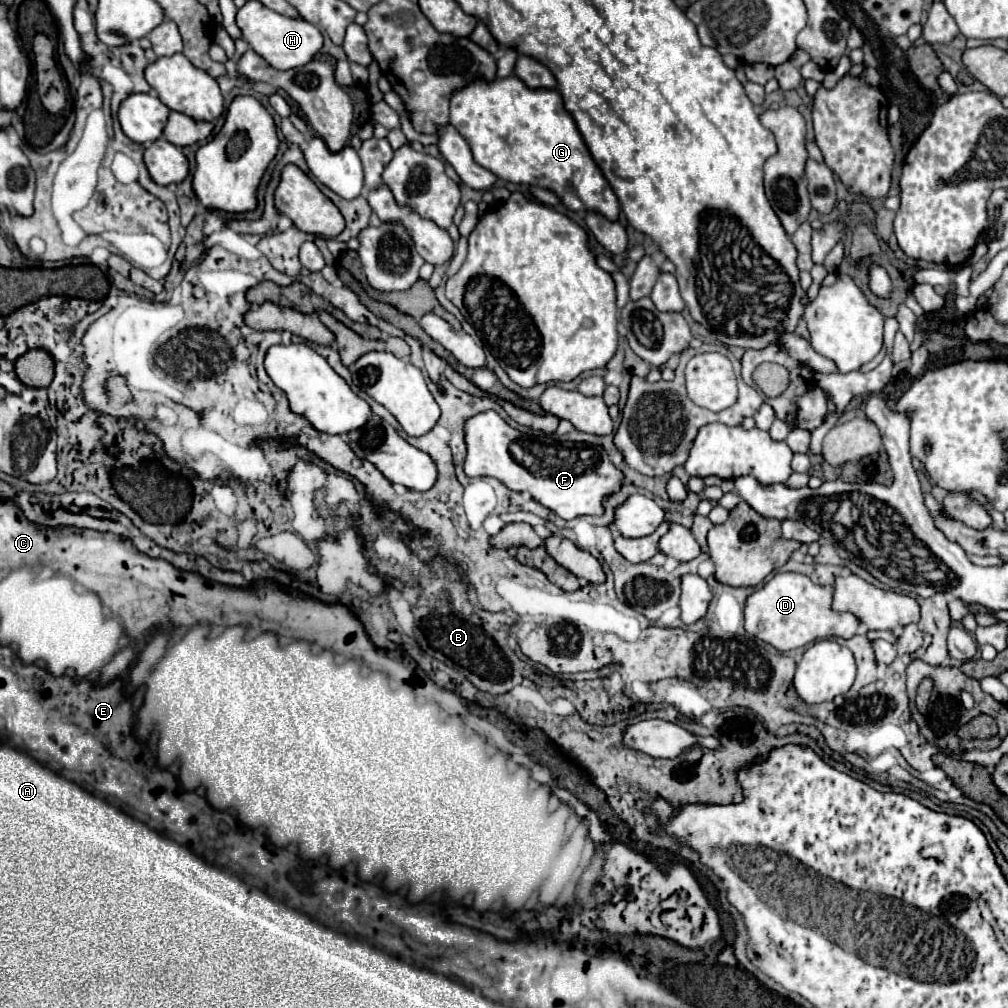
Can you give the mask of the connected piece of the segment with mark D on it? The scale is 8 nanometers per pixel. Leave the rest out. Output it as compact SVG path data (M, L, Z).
M777 573L761 589L747 597L745 629L749 635L773 645L781 653L809 645L817 639L851 639L861 631L861 623L851 613L833 611L831 599L831 587L815 585L801 573Z

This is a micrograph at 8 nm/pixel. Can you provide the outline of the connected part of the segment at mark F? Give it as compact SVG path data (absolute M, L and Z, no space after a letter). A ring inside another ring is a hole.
M483 411L465 423L465 441L467 441L467 459L465 475L479 477L491 475L505 483L513 491L529 491L535 501L555 511L561 519L575 519L579 515L603 515L603 499L621 489L623 473L611 463L603 445L571 443L571 441L553 441L541 443L535 437L523 435L521 431L507 425L495 411Z

